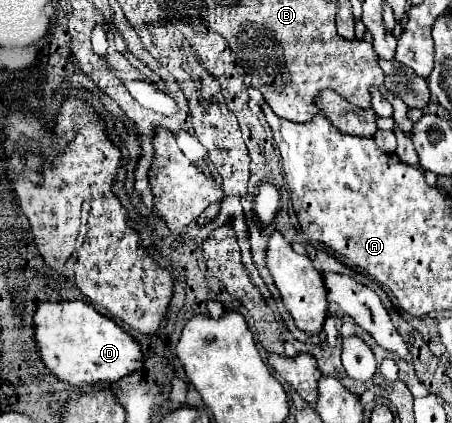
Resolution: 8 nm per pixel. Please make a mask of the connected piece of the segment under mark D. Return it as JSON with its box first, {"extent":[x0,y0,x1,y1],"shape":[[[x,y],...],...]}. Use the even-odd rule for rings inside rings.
{"extent":[35,301,145,385],"shape":[[[63,301],[63,303],[41,303],[35,311],[35,339],[39,343],[39,353],[43,363],[61,381],[71,385],[97,385],[97,383],[117,383],[119,379],[143,369],[145,357],[139,343],[125,333],[113,319],[101,315],[93,305],[85,301]]]}

